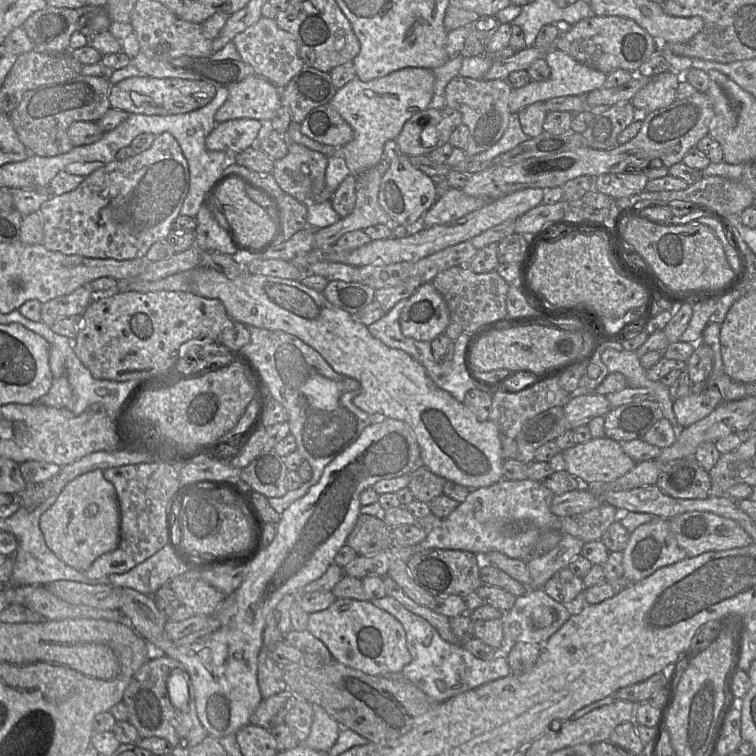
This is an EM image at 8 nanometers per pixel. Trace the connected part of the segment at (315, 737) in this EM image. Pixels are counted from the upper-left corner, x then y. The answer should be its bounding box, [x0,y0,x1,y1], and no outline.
[303,704,340,752]

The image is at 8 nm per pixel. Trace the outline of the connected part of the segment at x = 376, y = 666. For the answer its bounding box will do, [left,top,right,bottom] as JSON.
[307,598,410,675]

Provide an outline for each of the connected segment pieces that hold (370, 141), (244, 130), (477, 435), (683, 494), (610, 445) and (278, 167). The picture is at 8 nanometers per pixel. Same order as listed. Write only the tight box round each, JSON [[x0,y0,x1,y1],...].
[[330,67,435,177],[205,119,267,154],[191,266,503,490],[655,457,711,499],[562,437,636,485],[272,142,328,203]]

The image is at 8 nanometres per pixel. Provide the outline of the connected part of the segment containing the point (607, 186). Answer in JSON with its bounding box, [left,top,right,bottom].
[593,172,648,200]

